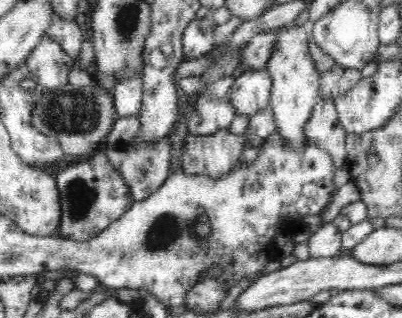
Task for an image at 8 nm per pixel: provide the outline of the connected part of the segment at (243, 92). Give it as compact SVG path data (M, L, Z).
M266 68L245 70L229 90L228 99L237 115L249 117L270 104L272 77Z

